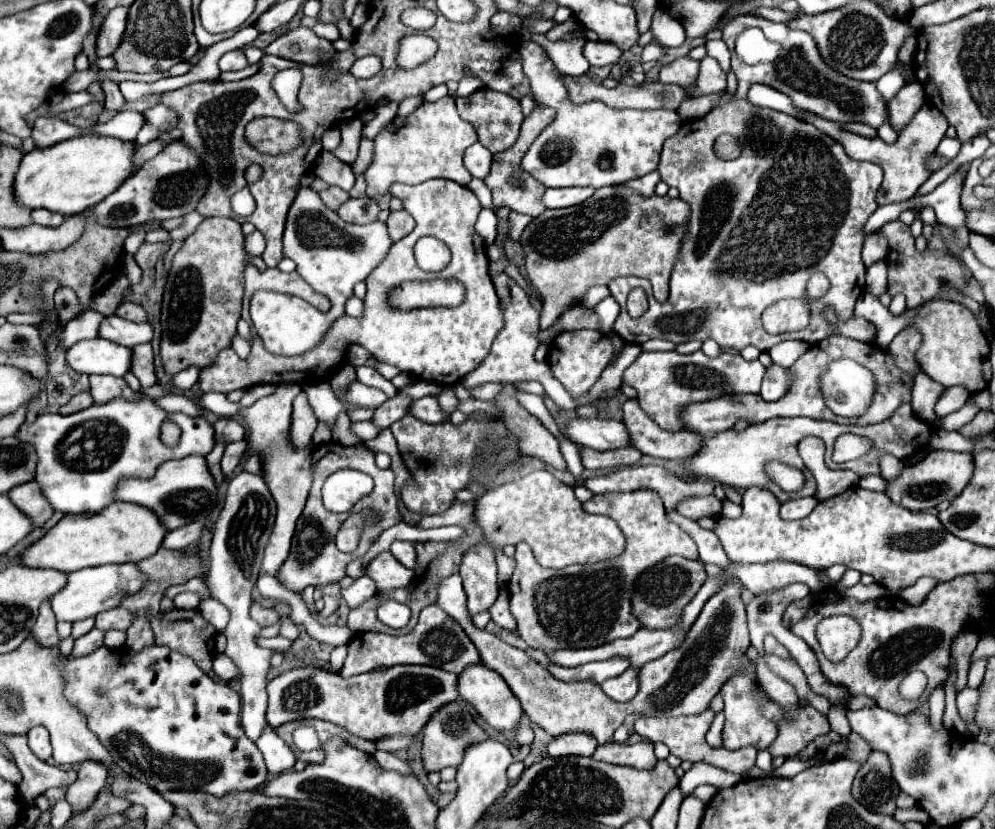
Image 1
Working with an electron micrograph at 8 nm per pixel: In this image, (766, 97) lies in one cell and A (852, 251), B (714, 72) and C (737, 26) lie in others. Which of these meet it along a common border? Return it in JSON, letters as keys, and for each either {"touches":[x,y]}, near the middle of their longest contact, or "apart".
{"A":{"touches":[771,108]},"B":"apart","C":{"touches":[780,91]}}

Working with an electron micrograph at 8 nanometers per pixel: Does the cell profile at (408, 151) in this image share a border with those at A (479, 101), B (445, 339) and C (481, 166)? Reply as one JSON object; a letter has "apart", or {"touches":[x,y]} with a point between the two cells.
{"A":{"touches":[466,120]},"B":{"touches":[427,180]},"C":{"touches":[463,161]}}

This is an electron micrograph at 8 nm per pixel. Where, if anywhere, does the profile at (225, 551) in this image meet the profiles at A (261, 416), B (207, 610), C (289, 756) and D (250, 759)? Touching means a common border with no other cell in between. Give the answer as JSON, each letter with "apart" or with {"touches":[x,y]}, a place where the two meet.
{"A":{"touches":[273,523]},"B":{"touches":[227,610]},"C":{"touches":[261,733]},"D":{"touches":[240,717]}}

